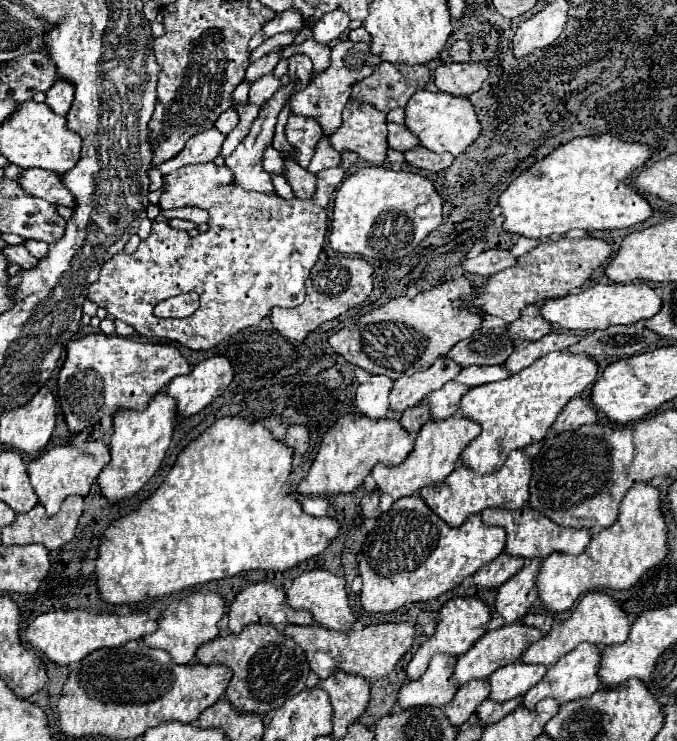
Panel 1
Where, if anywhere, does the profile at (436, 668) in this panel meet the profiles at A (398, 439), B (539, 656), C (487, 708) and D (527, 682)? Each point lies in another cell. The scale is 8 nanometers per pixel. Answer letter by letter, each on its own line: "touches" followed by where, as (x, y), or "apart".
A: apart
B: apart
C: apart
D: apart

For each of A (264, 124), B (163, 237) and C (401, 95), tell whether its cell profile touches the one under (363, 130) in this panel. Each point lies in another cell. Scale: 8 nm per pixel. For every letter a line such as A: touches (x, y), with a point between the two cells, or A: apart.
A: apart
B: touches (351, 150)
C: touches (370, 104)

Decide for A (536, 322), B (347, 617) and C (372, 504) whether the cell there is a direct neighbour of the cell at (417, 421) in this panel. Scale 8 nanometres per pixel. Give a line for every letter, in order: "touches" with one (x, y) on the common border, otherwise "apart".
A: apart
B: apart
C: apart

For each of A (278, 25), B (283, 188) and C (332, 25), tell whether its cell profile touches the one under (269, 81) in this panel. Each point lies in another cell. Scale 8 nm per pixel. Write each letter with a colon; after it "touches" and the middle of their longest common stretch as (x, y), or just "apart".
A: apart
B: apart
C: apart

